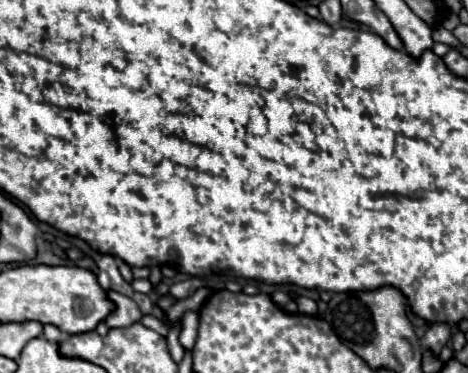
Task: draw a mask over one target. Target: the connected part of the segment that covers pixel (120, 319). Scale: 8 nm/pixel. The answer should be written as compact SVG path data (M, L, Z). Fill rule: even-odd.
M111 291L109 297L111 297L111 299L115 301L115 305L117 305L117 309L105 319L105 323L107 323L109 327L129 327L129 325L137 323L137 321L143 317L141 311L139 311L139 307L135 305L135 301L131 301L129 297L125 297L125 295L117 293L117 291Z

